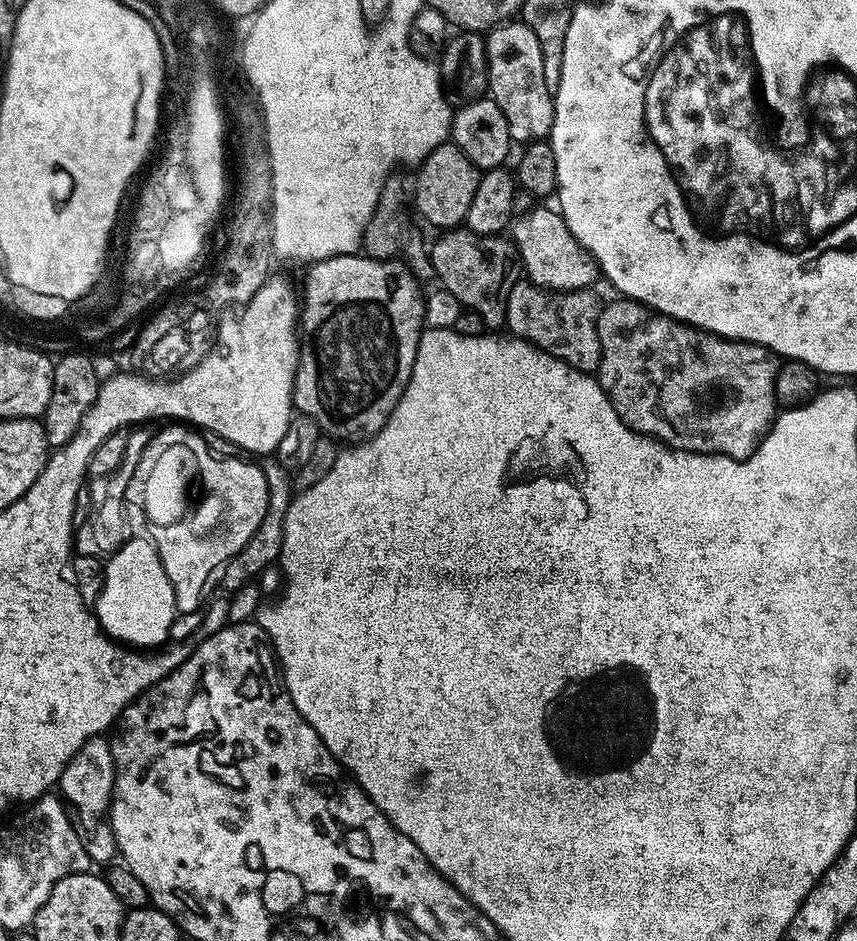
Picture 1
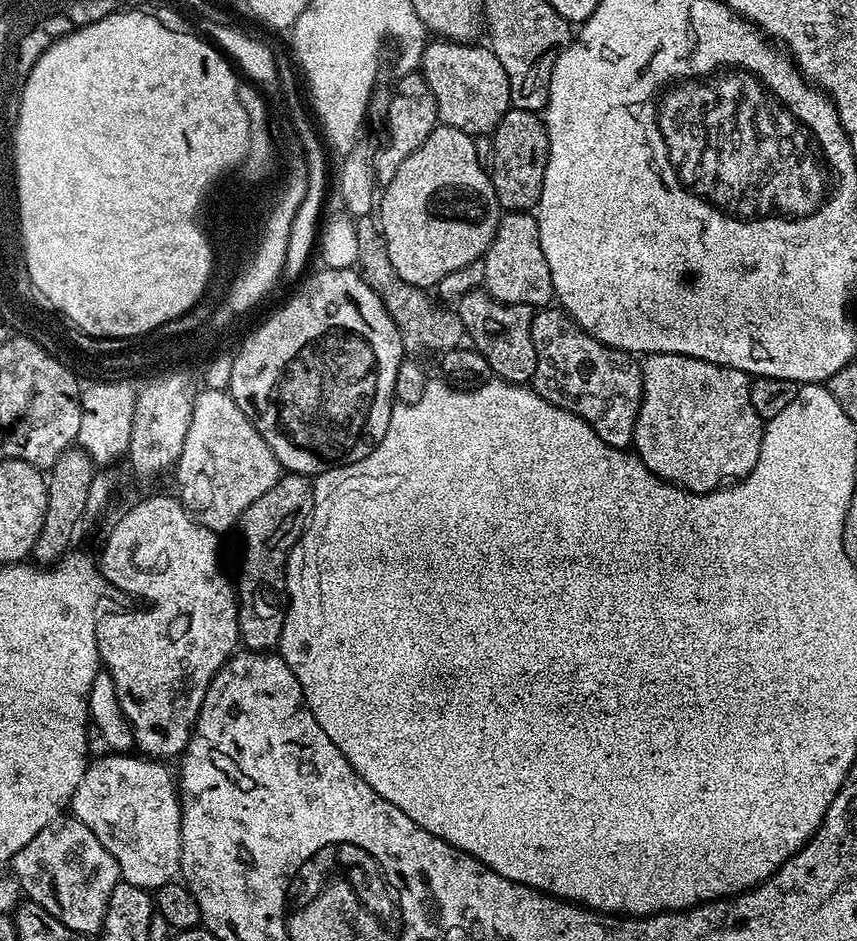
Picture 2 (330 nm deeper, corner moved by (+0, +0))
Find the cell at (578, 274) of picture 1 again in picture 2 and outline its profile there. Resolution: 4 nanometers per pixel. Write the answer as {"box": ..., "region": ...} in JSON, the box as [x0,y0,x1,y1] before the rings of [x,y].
{"box":[482,212,556,310],"region":[[[509,212],[501,215],[495,238],[482,257],[486,266],[484,288],[499,304],[525,304],[543,310],[553,303],[556,291],[550,282],[550,266],[542,254],[540,221],[532,212]]]}

